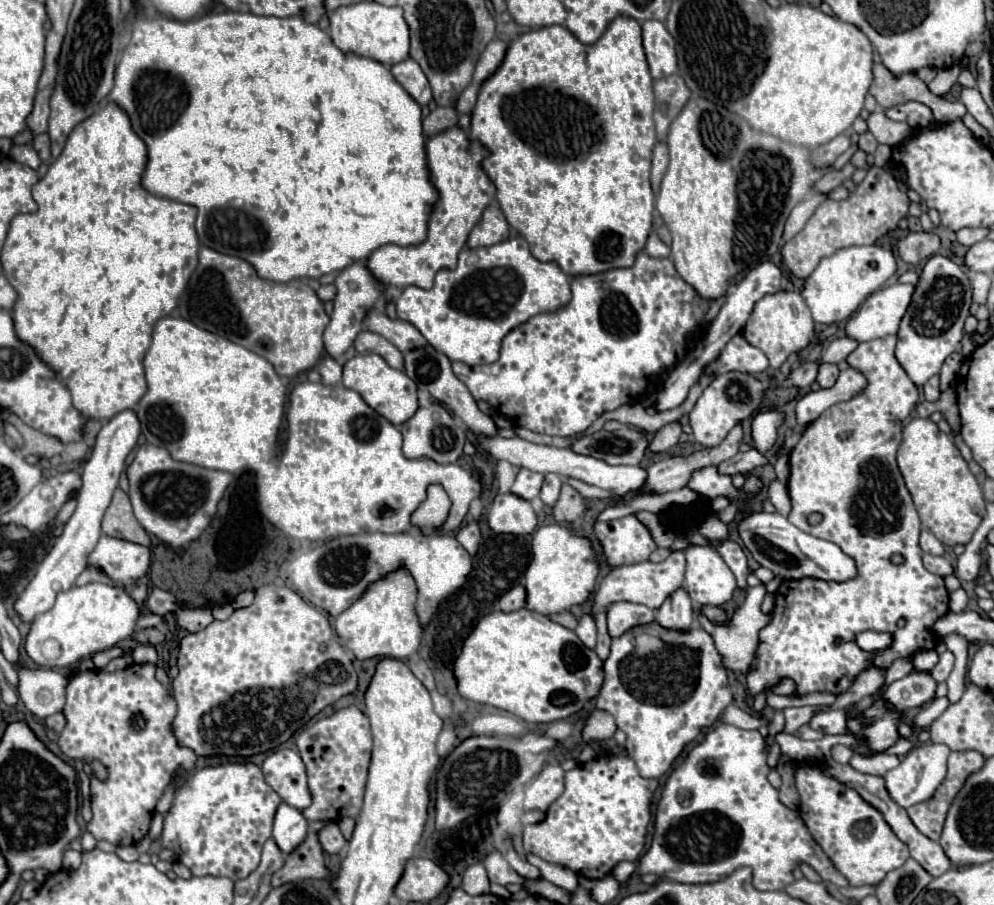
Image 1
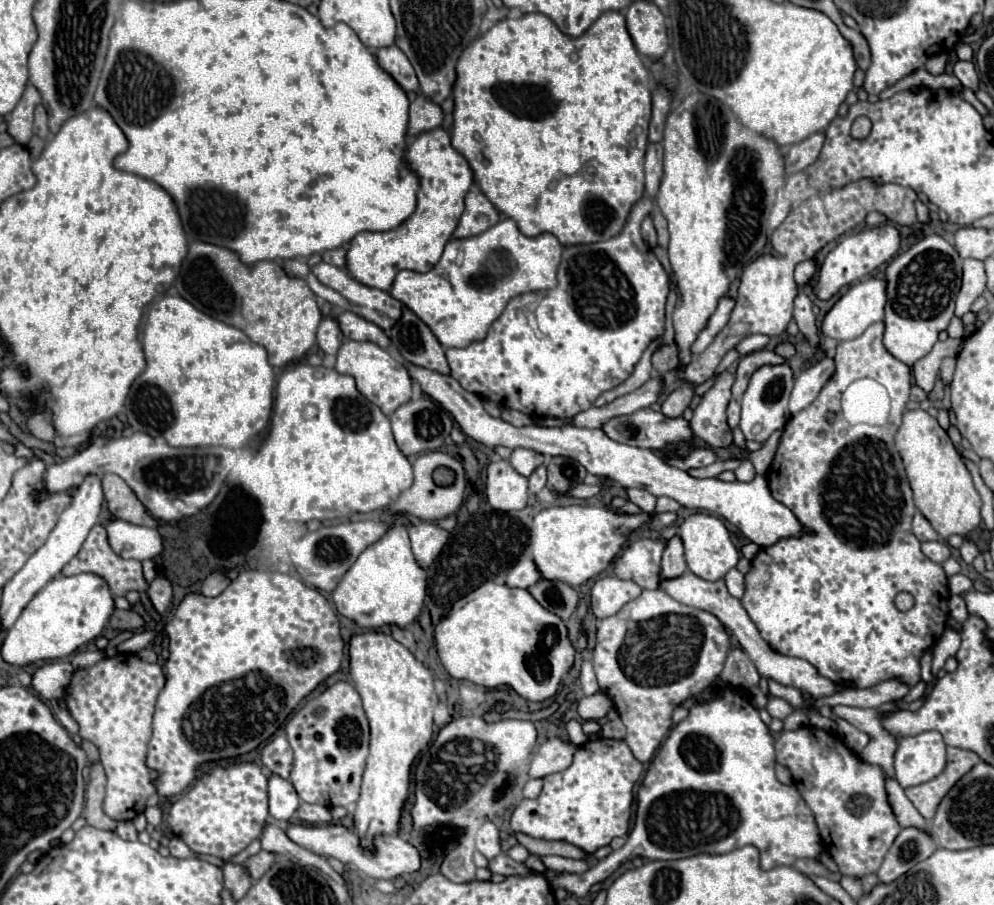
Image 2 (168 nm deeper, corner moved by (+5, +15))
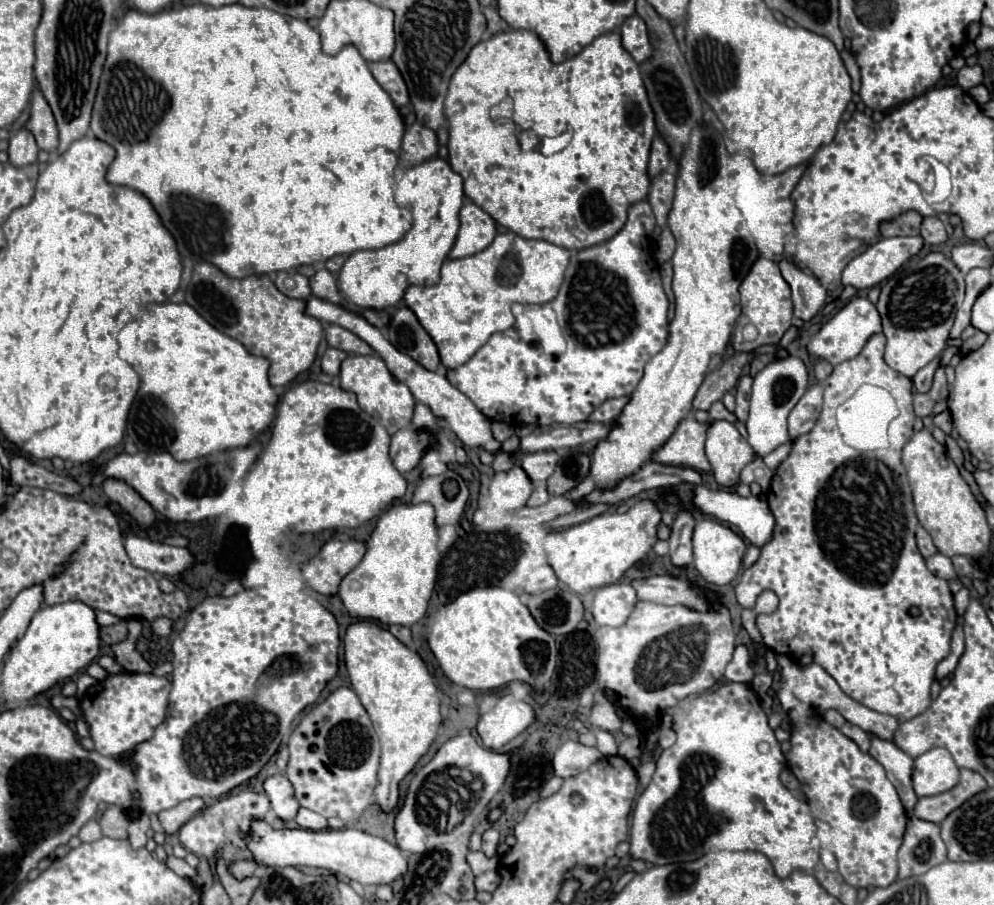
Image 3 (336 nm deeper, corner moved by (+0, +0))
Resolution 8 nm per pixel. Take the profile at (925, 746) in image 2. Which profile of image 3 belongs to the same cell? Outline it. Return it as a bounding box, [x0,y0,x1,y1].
[914,747,960,797]

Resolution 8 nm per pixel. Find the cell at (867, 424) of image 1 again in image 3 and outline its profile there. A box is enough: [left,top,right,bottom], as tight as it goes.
[736,333,958,723]

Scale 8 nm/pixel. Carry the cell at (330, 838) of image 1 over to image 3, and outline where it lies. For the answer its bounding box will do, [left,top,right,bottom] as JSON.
[294,807,328,831]

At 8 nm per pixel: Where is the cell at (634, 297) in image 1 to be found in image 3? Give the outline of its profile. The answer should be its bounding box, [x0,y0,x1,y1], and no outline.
[448,201,670,425]

